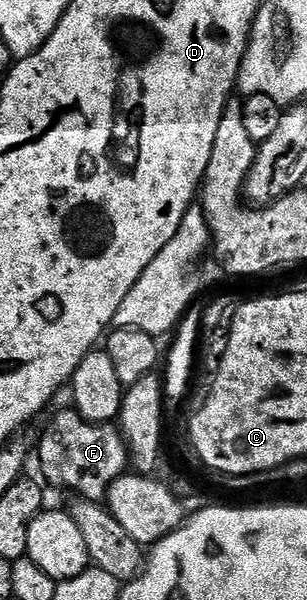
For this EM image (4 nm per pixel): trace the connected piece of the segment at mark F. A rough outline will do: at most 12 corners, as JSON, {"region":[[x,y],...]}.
{"region":[[67,408],[39,438],[53,485],[102,503],[128,473],[114,425]]}

